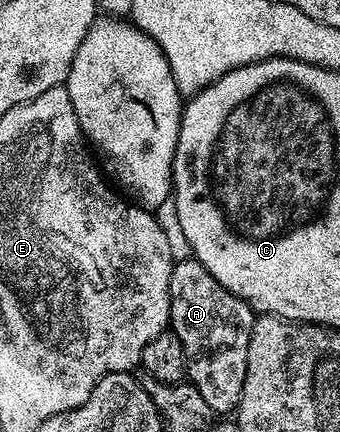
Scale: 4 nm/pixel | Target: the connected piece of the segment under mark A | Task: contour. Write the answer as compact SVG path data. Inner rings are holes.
M193 256L179 257L175 261L172 268L172 280L170 281L170 324L169 329L173 330L176 336L180 336L180 344L184 348L184 356L186 357L186 376L191 386L194 386L200 392L200 396L204 396L208 408L214 410L215 415L226 416L229 412L237 411L238 402L242 399L244 392L244 376L248 368L248 340L252 336L252 328L254 327L254 319L256 317L254 309L250 307L244 300L240 300L240 296L232 296L232 292L228 292L228 288L224 288L220 284L220 280L216 280L216 276L212 276L212 272L208 272L208 268L204 268L204 264L200 264L197 258Z

